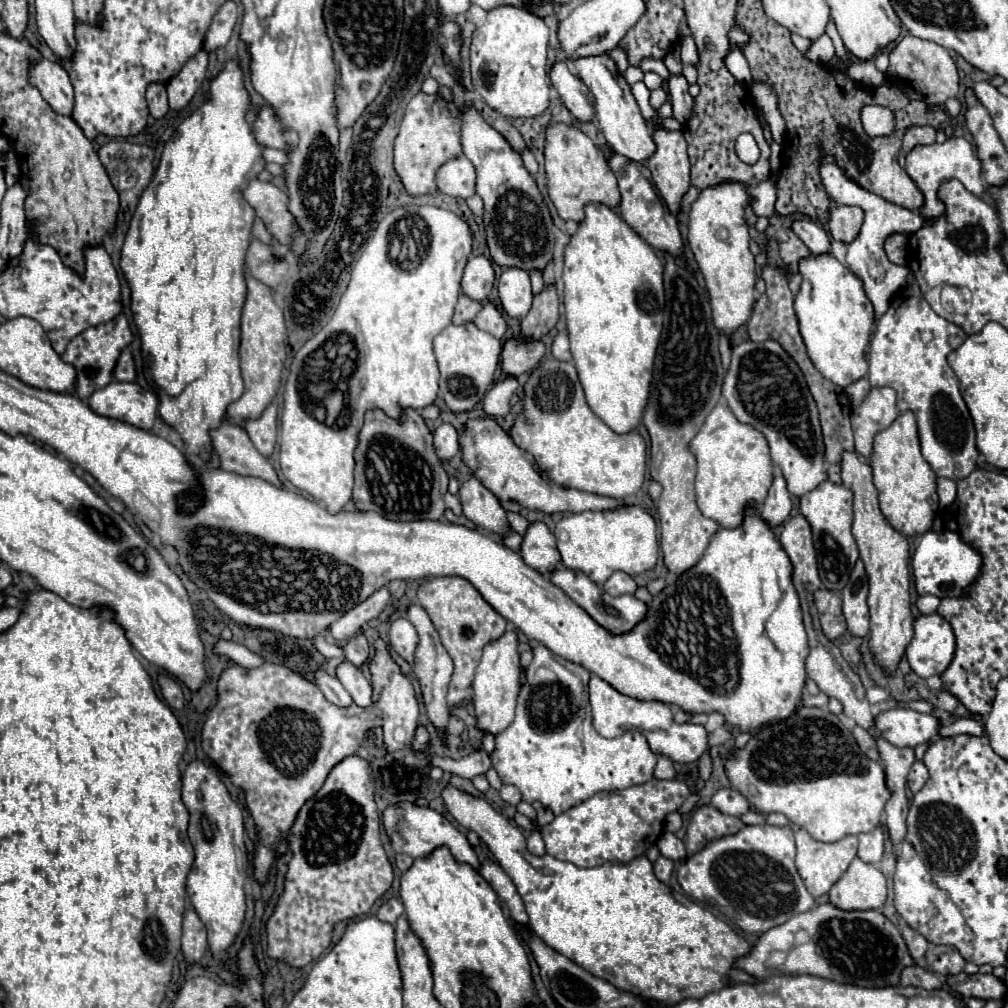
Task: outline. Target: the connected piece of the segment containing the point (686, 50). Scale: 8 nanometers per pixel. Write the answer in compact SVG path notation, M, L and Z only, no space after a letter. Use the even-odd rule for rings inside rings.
M684 36L680 42L680 58L684 64L696 64L698 62L698 52L694 46L692 36Z

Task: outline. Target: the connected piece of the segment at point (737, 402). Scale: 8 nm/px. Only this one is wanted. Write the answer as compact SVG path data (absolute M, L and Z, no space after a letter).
M770 338L758 344L746 340L734 346L722 396L726 396L726 404L740 422L752 424L766 436L772 462L782 470L790 494L800 498L826 480L824 444L814 398L802 370L778 340Z

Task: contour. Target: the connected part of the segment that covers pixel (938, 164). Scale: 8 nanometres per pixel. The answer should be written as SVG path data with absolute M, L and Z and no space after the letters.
M948 138L944 144L928 144L928 146L914 146L908 154L906 154L906 172L908 176L916 182L916 186L922 190L924 194L924 206L922 206L922 214L924 216L942 216L946 206L944 202L940 200L938 196L938 190L940 190L940 184L948 182L948 180L960 180L964 184L964 188L968 192L972 192L974 196L982 198L986 194L986 184L984 180L980 178L980 172L982 172L982 162L980 158L974 154L974 148L970 146L970 142L966 142L964 138Z

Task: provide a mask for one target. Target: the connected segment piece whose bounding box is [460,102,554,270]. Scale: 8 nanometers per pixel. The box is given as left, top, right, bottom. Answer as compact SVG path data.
M466 102L466 110L460 112L462 120L462 152L476 168L476 194L484 200L484 226L486 226L486 240L492 254L492 260L500 266L508 268L524 268L524 270L544 270L544 266L552 260L554 248L554 224L550 212L544 204L544 198L522 164L520 154L496 132L474 108L472 102Z

